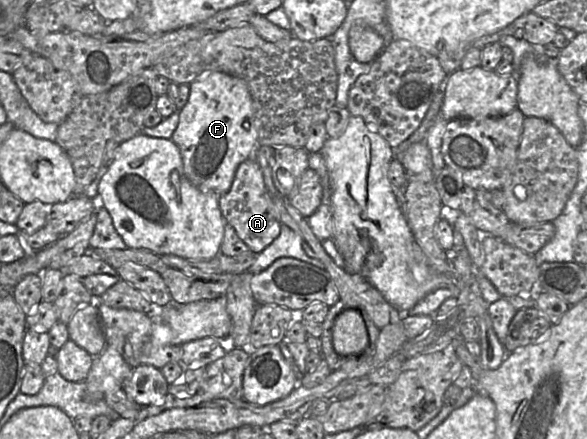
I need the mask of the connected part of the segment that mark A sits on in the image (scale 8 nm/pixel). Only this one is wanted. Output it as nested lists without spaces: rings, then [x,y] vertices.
[[[254,157],[238,166],[231,188],[219,195],[219,207],[225,224],[235,229],[237,235],[254,254],[264,250],[280,234],[282,223],[278,211],[265,186],[262,170]]]

